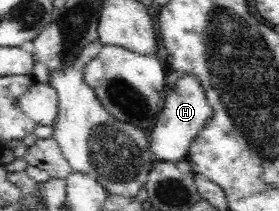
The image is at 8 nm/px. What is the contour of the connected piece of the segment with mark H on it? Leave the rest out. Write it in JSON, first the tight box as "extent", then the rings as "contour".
{"extent":[148,73,212,164],"contour":[[[184,73],[184,76],[176,82],[176,86],[168,91],[164,109],[158,114],[152,130],[148,132],[149,144],[155,160],[174,164],[187,161],[188,148],[192,140],[204,129],[212,112],[199,79],[190,73]]]}

